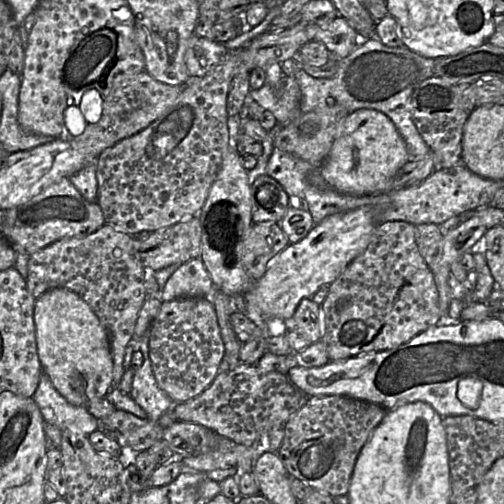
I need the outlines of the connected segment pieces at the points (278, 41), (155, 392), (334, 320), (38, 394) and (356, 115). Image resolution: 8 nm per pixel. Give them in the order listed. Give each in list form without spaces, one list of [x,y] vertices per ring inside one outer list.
[[[288,28],[279,33],[262,34],[244,47],[228,51],[206,76],[190,79],[173,106],[147,128],[104,150],[96,161],[96,178],[97,204],[106,224],[117,231],[134,235],[141,231],[155,232],[177,224],[185,217],[197,215],[220,169],[223,154],[231,146],[227,96],[233,78],[242,72],[250,73],[255,68],[266,70],[272,64],[291,60],[307,42],[309,36],[306,29]]]
[[[149,332],[129,344],[143,354],[142,366],[134,372],[130,397],[147,413],[147,419],[157,422],[170,411],[174,402],[163,391],[155,378],[149,356]]]
[[[405,221],[377,225],[366,249],[347,265],[328,289],[328,295],[321,305],[324,334],[320,341],[325,345],[330,361],[395,348],[441,321],[434,275],[417,247],[415,225]]]
[[[43,371],[32,399],[38,406],[44,421],[60,431],[81,431],[89,436],[98,430],[98,419],[86,408],[70,404],[55,389],[50,378]]]
[[[361,108],[346,117],[319,172],[339,193],[369,195],[390,189],[390,180],[408,161],[405,141],[393,122],[380,111]]]

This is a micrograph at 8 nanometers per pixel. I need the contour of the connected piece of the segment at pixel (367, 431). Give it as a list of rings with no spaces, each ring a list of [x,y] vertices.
[[[310,396],[285,424],[285,436],[277,453],[290,477],[297,478],[314,490],[328,494],[333,498],[348,495],[350,480],[360,451],[387,412],[379,404],[348,396]]]

